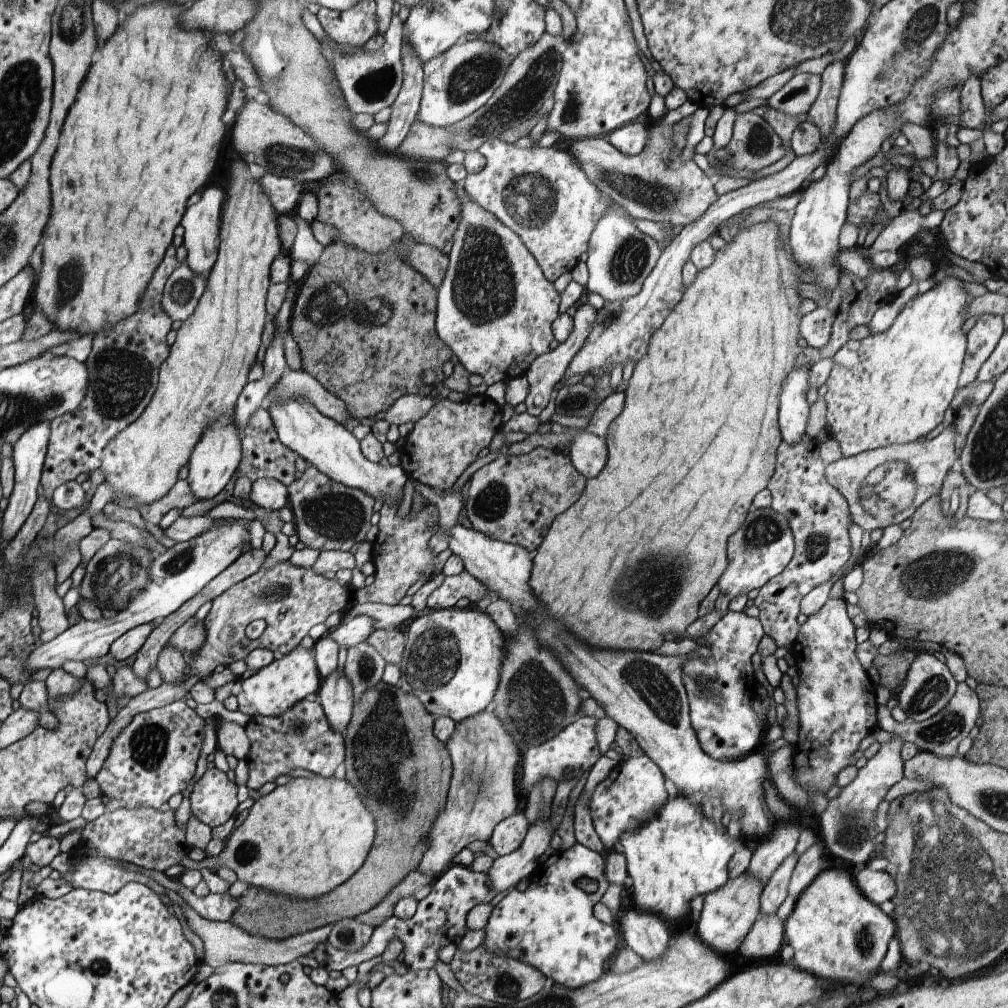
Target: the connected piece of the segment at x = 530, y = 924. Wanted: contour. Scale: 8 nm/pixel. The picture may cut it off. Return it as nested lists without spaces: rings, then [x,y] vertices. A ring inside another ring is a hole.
[[[575,843],[567,850],[552,852],[543,858],[529,876],[529,886],[524,892],[516,888],[504,897],[489,916],[484,928],[485,949],[536,967],[538,971],[552,978],[554,983],[564,984],[566,988],[578,988],[598,980],[606,972],[606,966],[612,958],[621,939],[618,927],[600,922],[593,913],[593,908],[608,888],[605,875],[605,860],[599,852],[592,851],[580,843]],[[518,936],[518,946],[508,948],[506,944],[511,937]]]

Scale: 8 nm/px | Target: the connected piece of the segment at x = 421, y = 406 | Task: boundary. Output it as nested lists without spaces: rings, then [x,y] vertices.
[[[410,393],[401,396],[387,411],[386,419],[389,424],[392,422],[398,426],[404,422],[414,422],[420,420],[435,405],[432,394],[420,396]]]

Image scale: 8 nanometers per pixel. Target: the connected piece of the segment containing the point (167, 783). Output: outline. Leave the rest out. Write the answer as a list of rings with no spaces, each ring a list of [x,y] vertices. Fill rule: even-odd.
[[[188,699],[136,713],[113,738],[103,767],[95,776],[101,790],[99,797],[107,812],[140,807],[158,811],[174,794],[182,793],[197,769],[203,722]]]

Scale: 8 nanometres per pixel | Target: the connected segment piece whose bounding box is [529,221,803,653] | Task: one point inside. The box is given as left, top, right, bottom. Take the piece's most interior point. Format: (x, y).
(697, 440)

